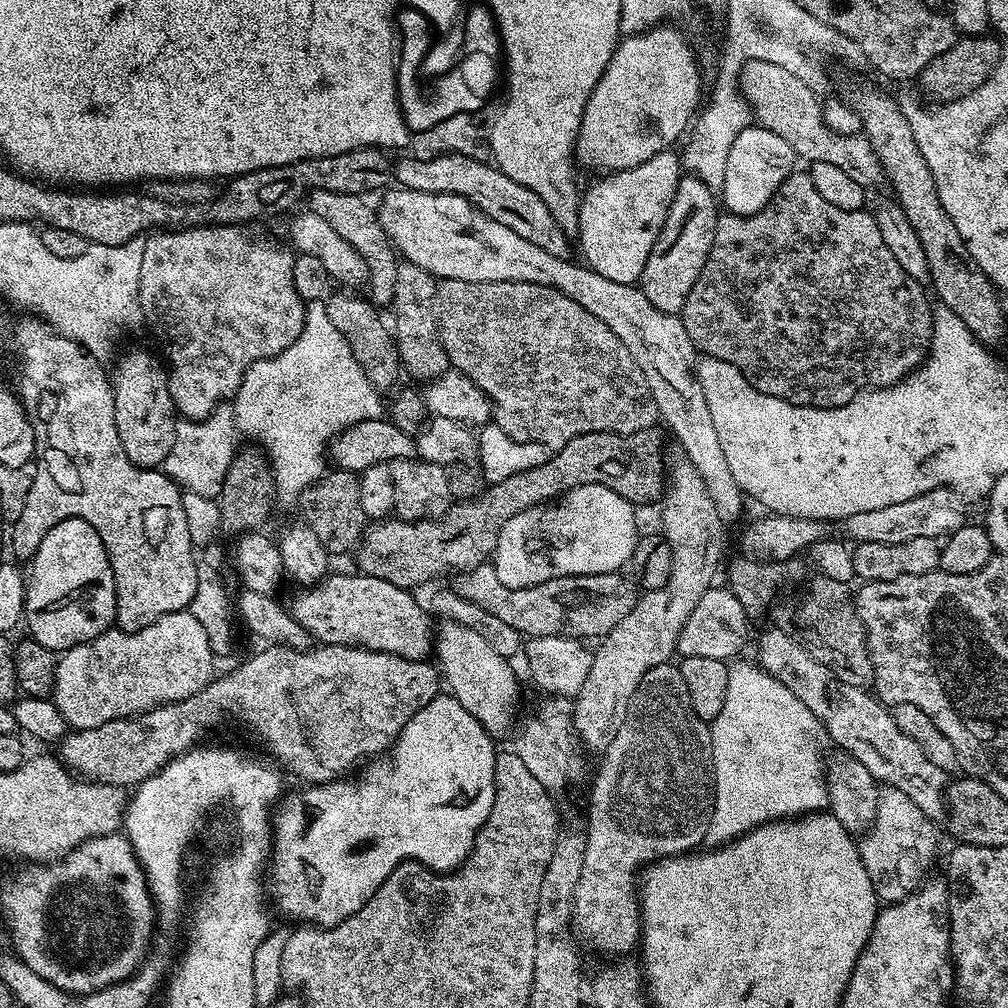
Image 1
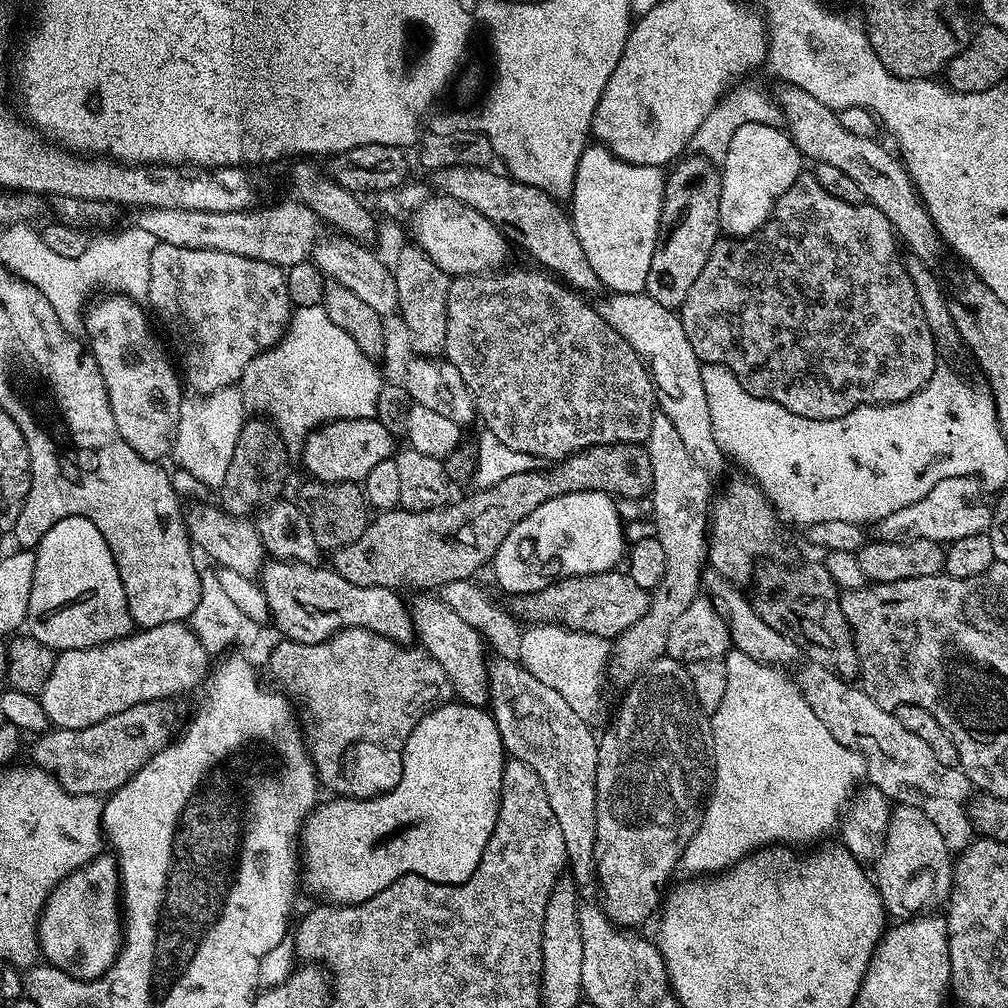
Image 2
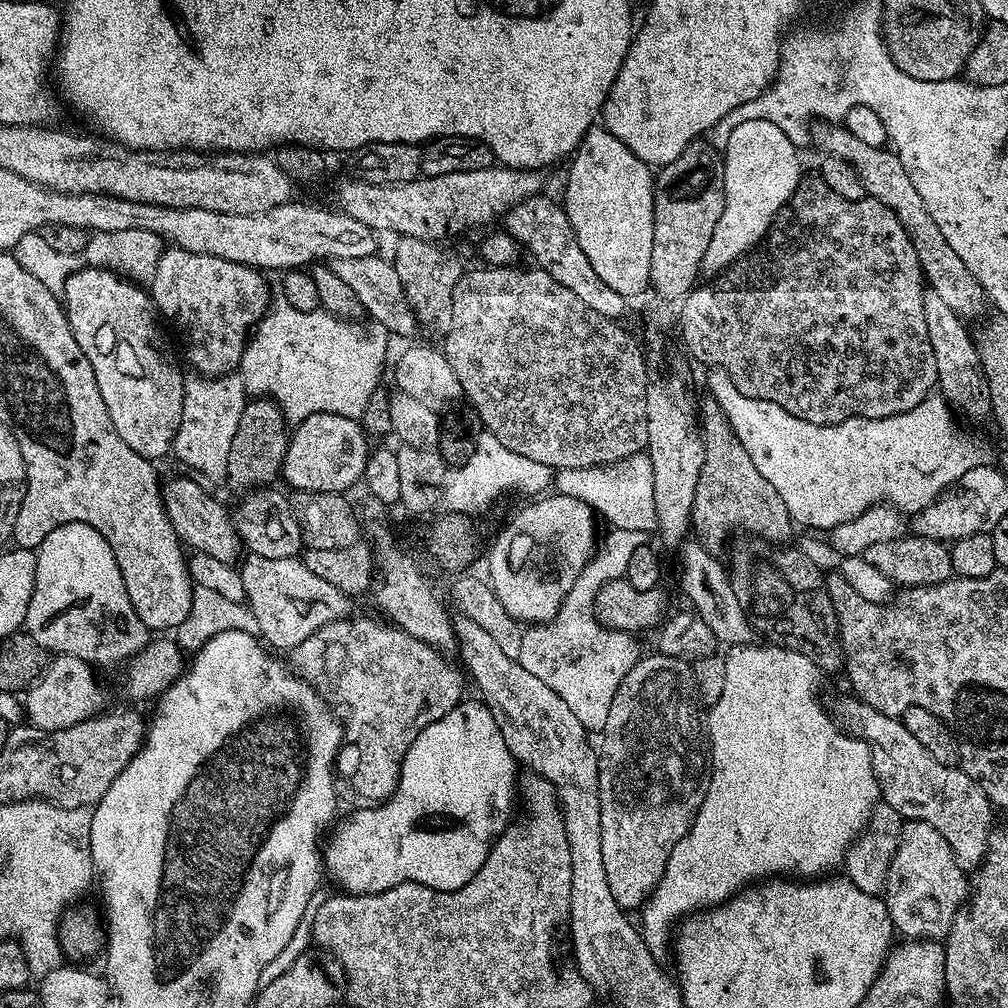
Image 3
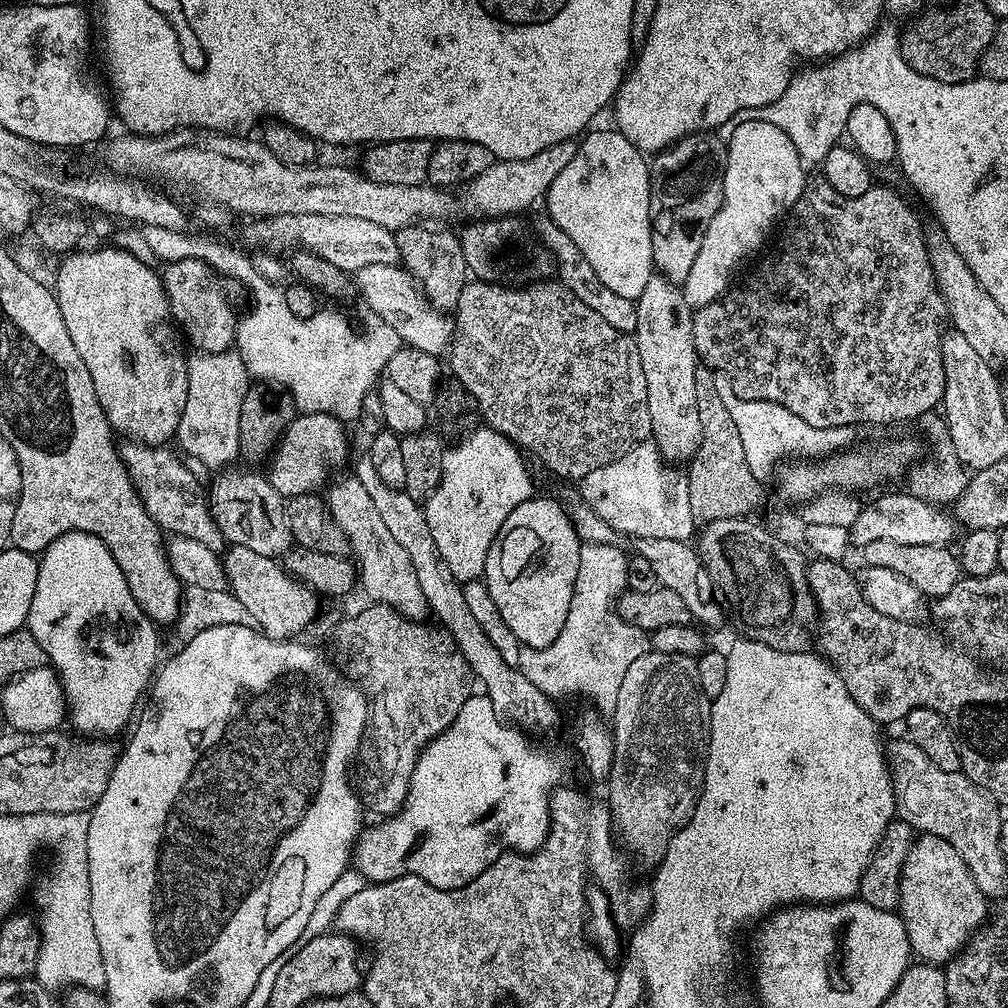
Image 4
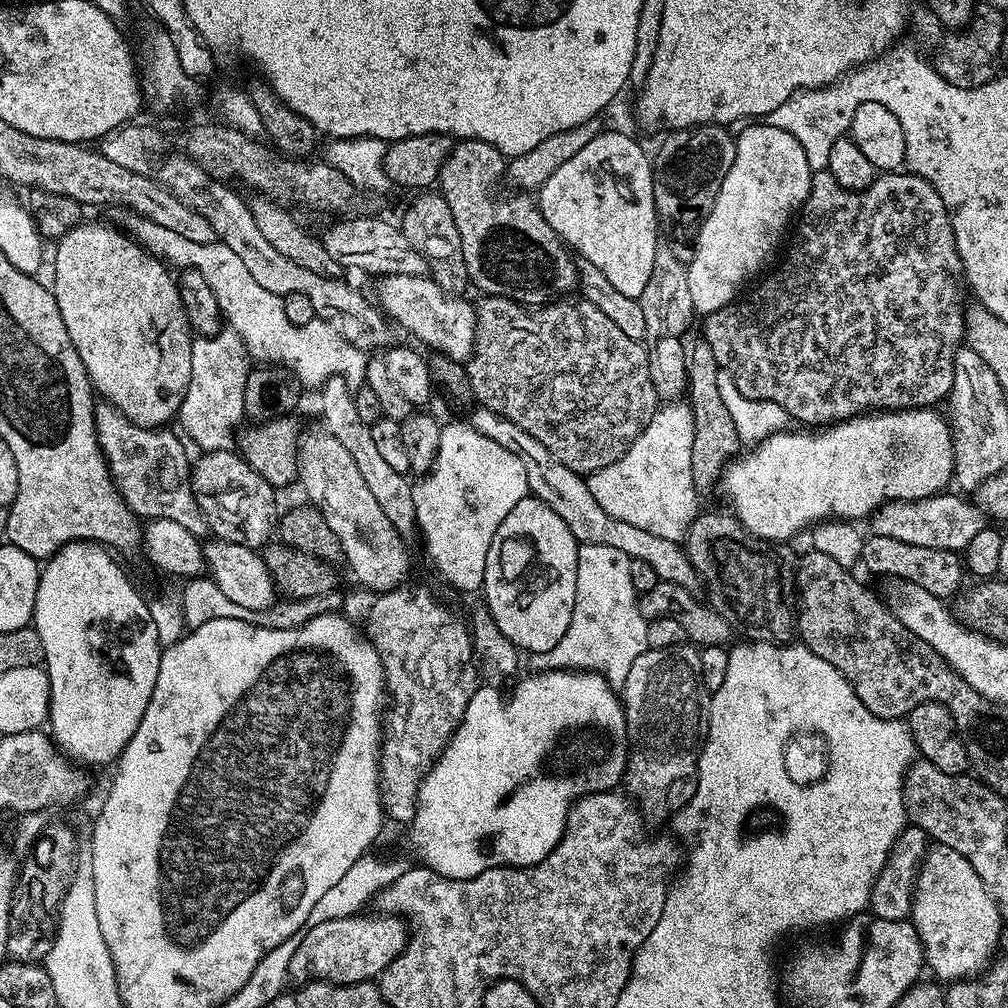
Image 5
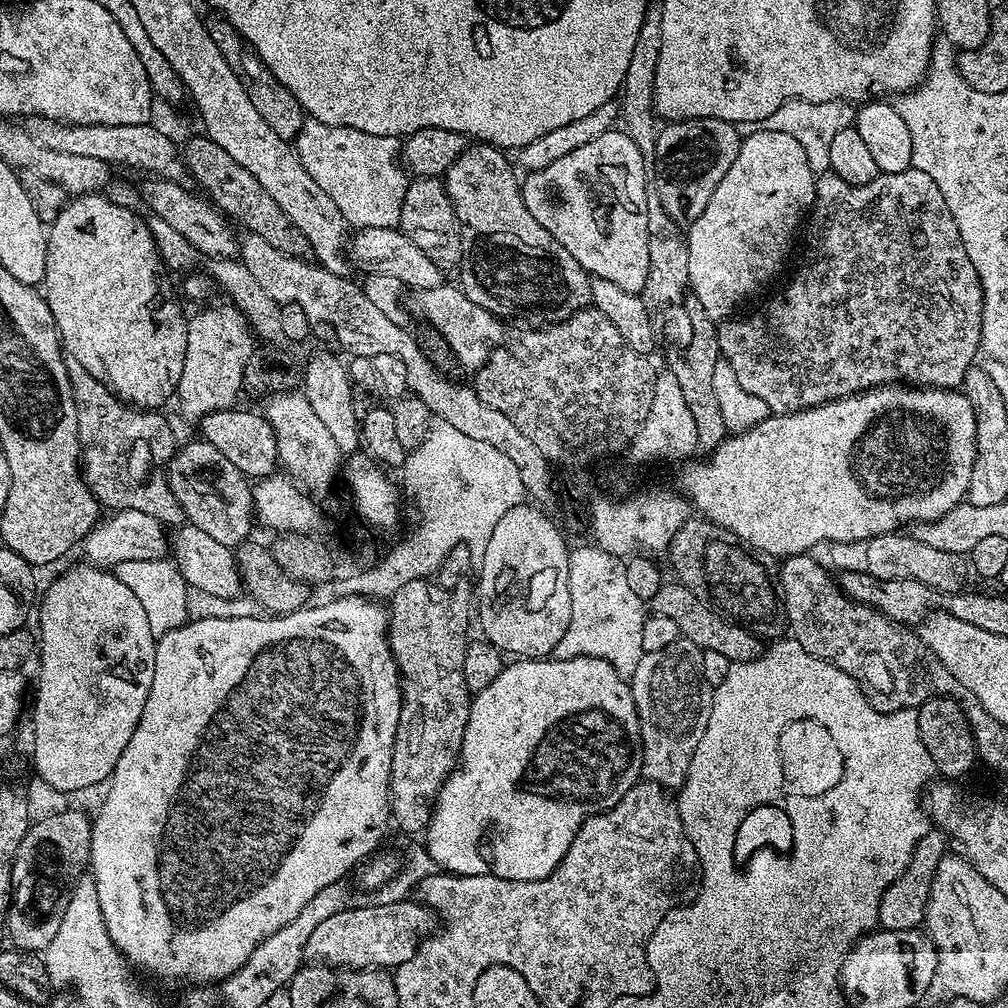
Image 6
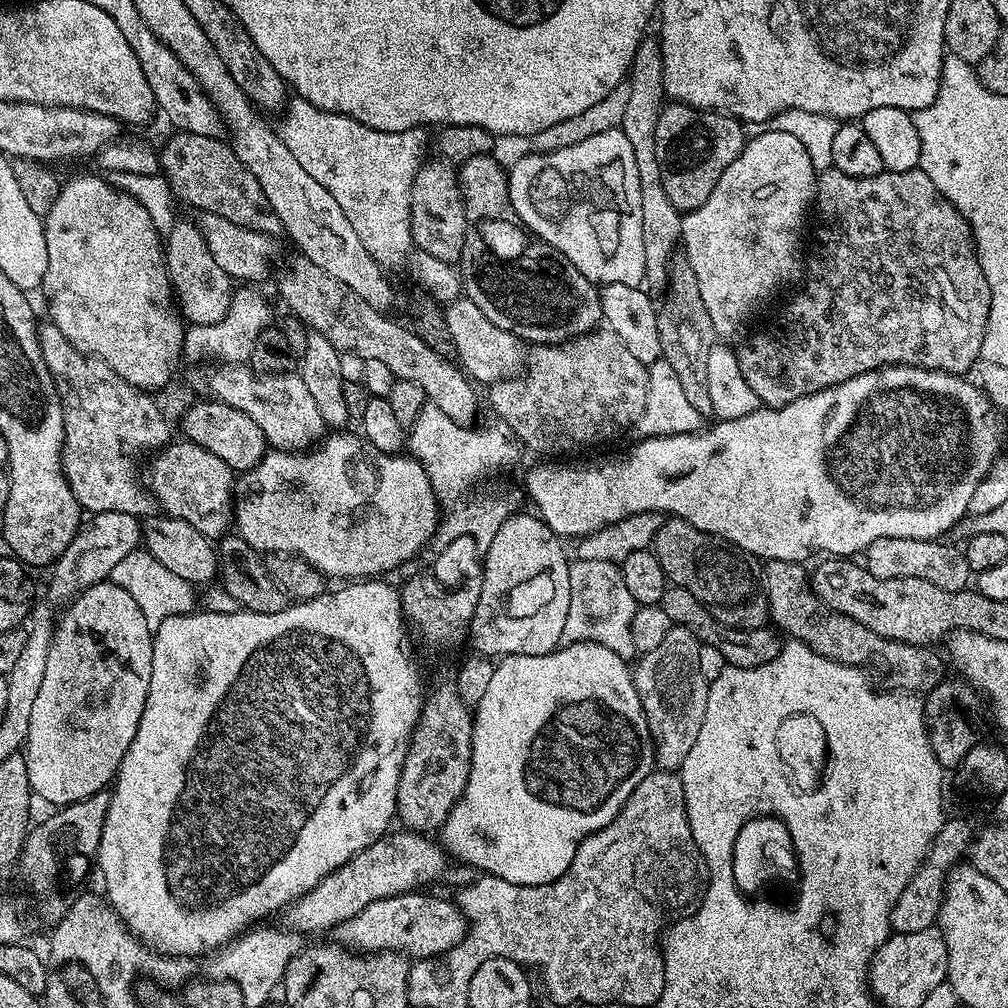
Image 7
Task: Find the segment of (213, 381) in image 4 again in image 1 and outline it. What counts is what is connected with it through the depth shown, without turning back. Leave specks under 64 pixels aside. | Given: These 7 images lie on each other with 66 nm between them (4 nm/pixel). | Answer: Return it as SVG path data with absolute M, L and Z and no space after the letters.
M229 403L220 404L204 420L181 419L177 421L173 449L164 459L163 471L185 491L215 499L235 456L236 440L236 419Z

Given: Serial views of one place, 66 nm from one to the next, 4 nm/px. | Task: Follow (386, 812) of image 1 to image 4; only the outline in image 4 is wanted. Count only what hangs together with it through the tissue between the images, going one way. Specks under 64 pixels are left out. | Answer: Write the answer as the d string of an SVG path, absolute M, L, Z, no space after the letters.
M473 694L466 702L466 706L462 706L462 710L458 710L458 718L454 718L454 722L450 722L450 726L446 726L446 730L442 730L421 750L410 778L406 802L400 807L400 811L376 822L380 824L374 825L373 828L365 827L361 831L354 849L354 868L364 876L365 881L374 884L390 882L394 878L402 878L403 876L417 876L430 882L430 886L450 890L474 882L474 878L478 878L478 874L482 874L482 870L489 868L505 852L515 850L531 854L534 849L540 848L542 842L548 837L548 800L561 783L560 768L552 761L550 753L543 752L538 745L531 744L527 739L531 740L521 729L501 720L498 714L494 714L494 706L490 706L488 696Z

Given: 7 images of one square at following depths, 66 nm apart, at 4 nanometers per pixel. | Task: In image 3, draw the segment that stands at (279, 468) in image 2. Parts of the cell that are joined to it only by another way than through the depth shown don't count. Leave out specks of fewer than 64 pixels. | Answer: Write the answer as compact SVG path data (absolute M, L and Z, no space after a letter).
M252 398L247 401L231 443L227 483L236 488L255 490L275 485L284 471L284 459L290 435L289 421L284 419L284 411L272 400Z

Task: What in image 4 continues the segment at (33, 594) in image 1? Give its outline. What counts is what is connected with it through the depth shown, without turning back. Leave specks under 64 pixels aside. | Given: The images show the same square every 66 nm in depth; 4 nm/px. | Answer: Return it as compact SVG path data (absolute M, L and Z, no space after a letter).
M63 532L54 538L54 542L50 542L48 549L39 557L39 562L38 586L34 586L34 602L30 602L27 631L38 638L38 646L42 646L47 663L56 669L60 685L64 687L66 712L70 724L72 720L77 728L75 731L84 738L115 737L115 732L129 727L157 671L156 655L160 652L157 625L152 623L142 606L134 602L130 586L102 538L89 532Z

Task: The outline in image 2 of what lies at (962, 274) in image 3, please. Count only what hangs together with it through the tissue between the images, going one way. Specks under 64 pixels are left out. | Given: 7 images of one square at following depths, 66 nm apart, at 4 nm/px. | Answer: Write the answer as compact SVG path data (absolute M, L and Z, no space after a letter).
M784 86L781 89L780 96L778 95L778 107L783 119L785 121L788 119L786 131L796 143L796 149L800 151L801 157L808 159L809 156L816 164L835 166L838 170L842 170L842 174L846 174L854 182L858 182L865 201L878 210L882 210L882 214L886 214L886 218L890 218L897 237L911 252L911 255L919 257L922 262L927 264L939 265L940 255L943 254L944 250L946 252L945 245L937 231L936 224L933 223L930 214L924 209L924 201L920 199L920 193L916 191L916 183L908 177L908 169L904 167L901 157L896 154L891 156L879 144L879 139L861 138L859 134L850 134L850 130L846 130L846 126L842 126L839 115L833 109L822 106L822 102L818 102L818 98L810 98L810 94L806 94L801 88Z

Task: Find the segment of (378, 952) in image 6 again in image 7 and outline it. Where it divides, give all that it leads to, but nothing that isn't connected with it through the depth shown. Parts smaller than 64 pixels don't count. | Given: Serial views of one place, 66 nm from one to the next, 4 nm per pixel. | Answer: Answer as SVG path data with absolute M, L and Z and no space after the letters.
M427 891L403 892L358 910L352 918L336 925L335 943L354 952L402 952L409 958L432 960L446 954L462 942L468 933L468 919L460 913L459 904L440 896L427 896Z

